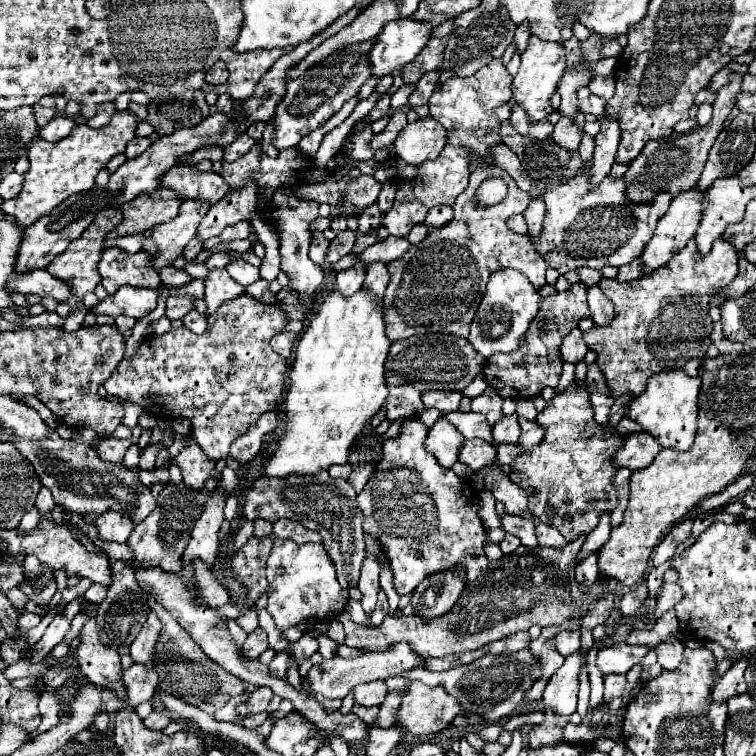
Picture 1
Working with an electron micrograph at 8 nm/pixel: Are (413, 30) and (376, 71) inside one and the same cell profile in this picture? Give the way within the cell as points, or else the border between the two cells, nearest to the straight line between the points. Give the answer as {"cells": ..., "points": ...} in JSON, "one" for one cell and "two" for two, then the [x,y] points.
{"cells":"one","points":[[382,66]]}

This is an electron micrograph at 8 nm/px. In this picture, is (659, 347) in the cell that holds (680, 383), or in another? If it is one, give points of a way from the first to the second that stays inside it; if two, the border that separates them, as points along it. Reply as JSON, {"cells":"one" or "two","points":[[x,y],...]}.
{"cells":"two","points":[[630,398],[640,395],[646,389],[647,381],[653,375],[659,373],[681,370],[689,375],[689,377],[700,376]]}

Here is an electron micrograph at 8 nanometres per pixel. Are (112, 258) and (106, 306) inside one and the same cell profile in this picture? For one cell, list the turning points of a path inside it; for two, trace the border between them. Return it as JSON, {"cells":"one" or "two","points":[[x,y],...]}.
{"cells":"two","points":[[109,295],[114,295],[121,287],[124,286],[131,286],[136,288],[148,287],[158,289]]}

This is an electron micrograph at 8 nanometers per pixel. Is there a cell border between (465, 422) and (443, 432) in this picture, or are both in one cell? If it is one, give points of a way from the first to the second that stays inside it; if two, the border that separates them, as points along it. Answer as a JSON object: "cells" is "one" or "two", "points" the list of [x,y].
{"cells":"two","points":[[442,416],[447,421],[449,421],[450,424],[453,424],[455,427],[457,427],[457,429],[462,433],[462,436],[466,440]]}

